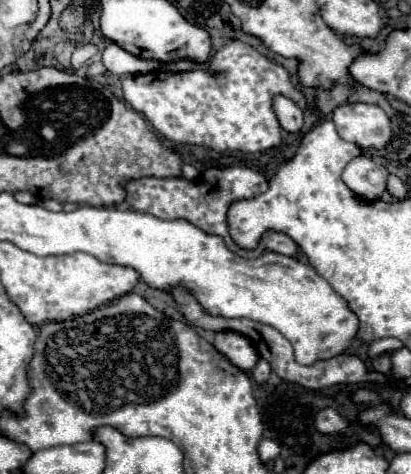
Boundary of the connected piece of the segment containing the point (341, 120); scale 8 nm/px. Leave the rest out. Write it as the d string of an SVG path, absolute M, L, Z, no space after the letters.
M345 103L345 105L339 105L333 111L333 123L335 123L339 135L345 141L357 143L359 147L381 149L391 141L391 121L389 121L387 113L377 105L369 105L369 103Z

